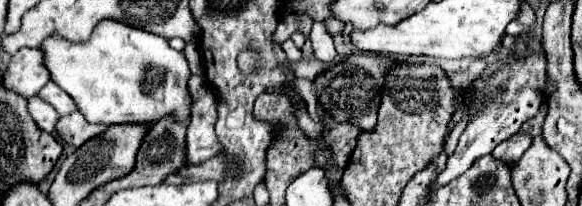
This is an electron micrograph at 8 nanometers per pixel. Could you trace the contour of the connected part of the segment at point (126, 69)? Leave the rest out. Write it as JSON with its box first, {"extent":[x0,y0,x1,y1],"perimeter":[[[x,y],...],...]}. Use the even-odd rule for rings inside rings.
{"extent":[40,20,192,126],"perimeter":[[[104,20],[102,24],[98,24],[98,28],[94,28],[94,36],[90,36],[90,40],[74,42],[74,40],[66,40],[64,36],[50,34],[46,40],[42,40],[40,52],[44,54],[46,68],[50,70],[50,80],[58,84],[74,100],[74,104],[86,116],[88,122],[112,126],[112,124],[142,124],[142,122],[152,124],[168,114],[174,114],[178,120],[190,118],[192,100],[186,86],[190,76],[188,62],[184,54],[172,50],[168,46],[168,40],[164,40],[162,36],[154,36],[138,28],[130,28],[126,24],[118,24],[116,20]],[[148,66],[158,66],[164,72],[164,78],[160,82],[160,88],[154,88],[152,92],[146,94],[144,76]]]}

